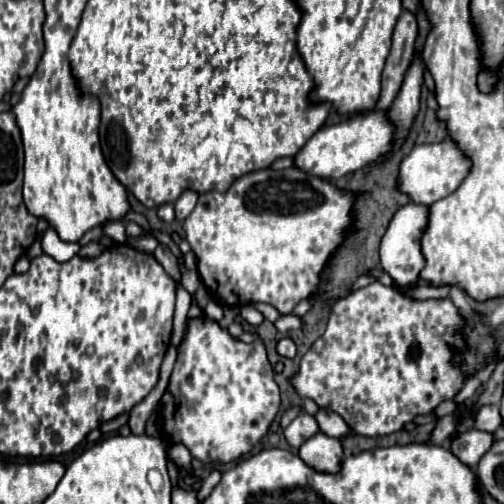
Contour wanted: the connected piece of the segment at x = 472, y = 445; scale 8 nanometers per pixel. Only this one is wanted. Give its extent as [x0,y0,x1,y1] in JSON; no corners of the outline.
[451,429,493,467]

